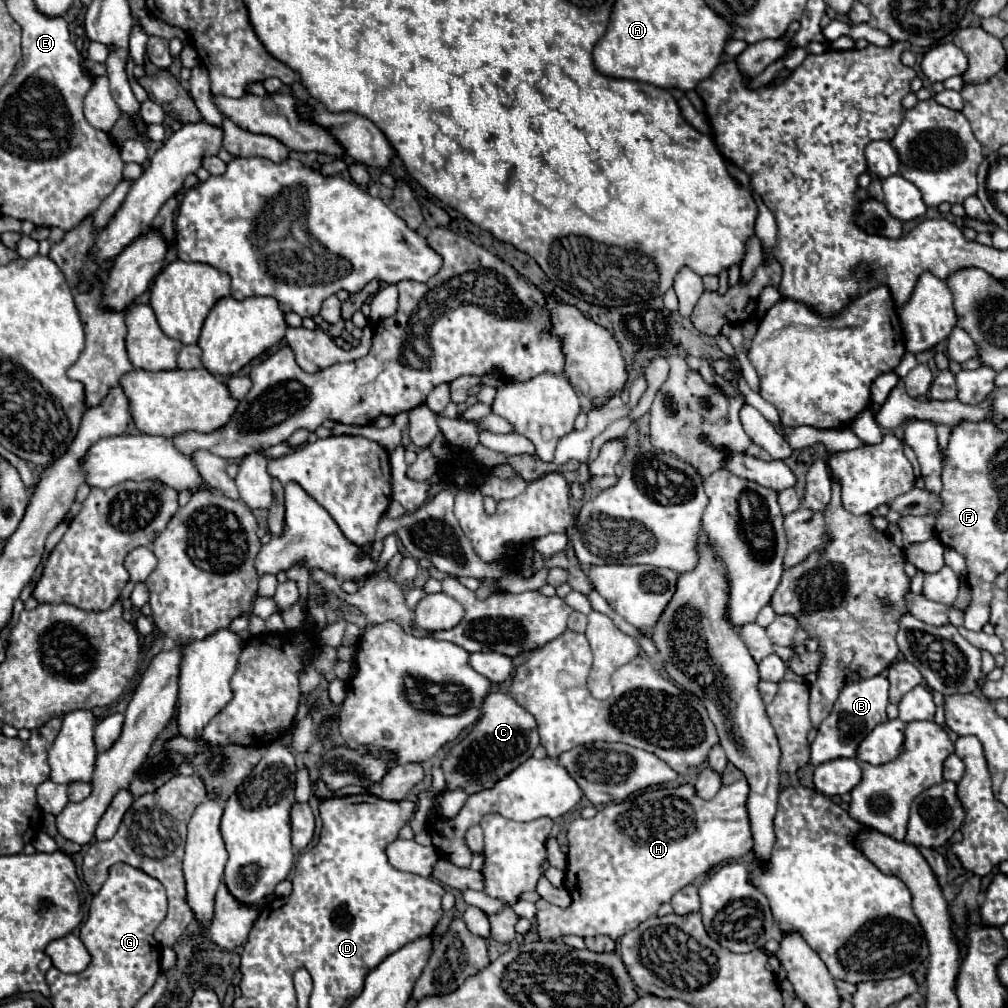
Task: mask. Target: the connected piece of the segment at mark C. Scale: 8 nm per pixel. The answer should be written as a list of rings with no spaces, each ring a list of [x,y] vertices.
[[[490,692],[486,702],[482,704],[482,716],[470,734],[460,740],[450,754],[442,762],[442,770],[446,776],[446,790],[454,790],[464,786],[468,794],[474,794],[484,788],[492,788],[492,784],[514,770],[518,764],[528,760],[534,748],[540,744],[534,716],[520,706],[506,692]]]

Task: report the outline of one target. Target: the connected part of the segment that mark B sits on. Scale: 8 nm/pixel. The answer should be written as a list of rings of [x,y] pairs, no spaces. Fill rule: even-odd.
[[[878,674],[874,678],[860,680],[858,684],[846,686],[840,692],[840,696],[838,696],[832,712],[828,714],[828,718],[818,728],[816,740],[810,746],[810,764],[818,766],[818,764],[824,764],[824,762],[830,762],[830,760],[836,760],[836,758],[854,758],[856,746],[860,744],[860,740],[874,726],[888,720],[888,716],[886,716],[888,688],[890,688],[890,682],[882,674]]]

